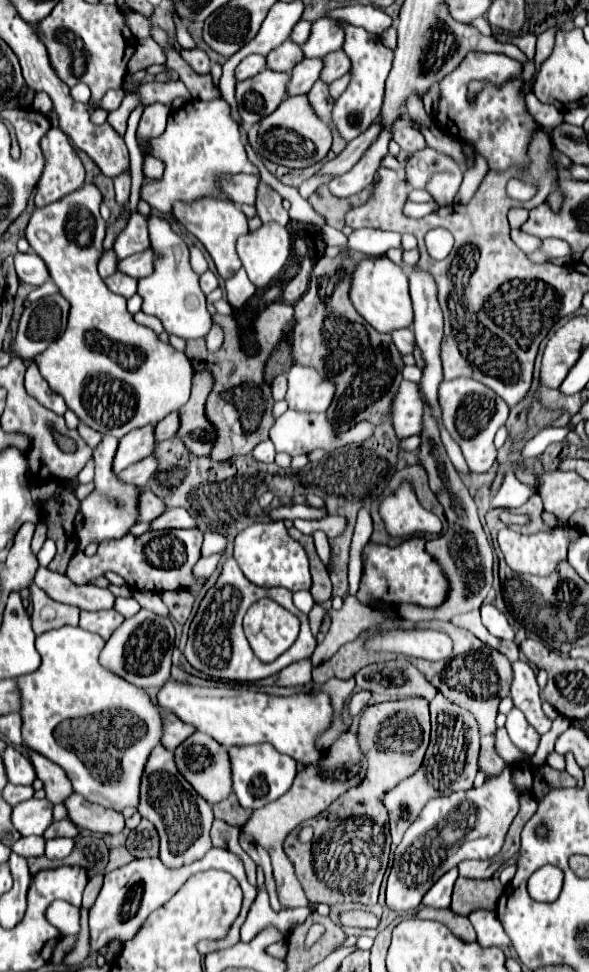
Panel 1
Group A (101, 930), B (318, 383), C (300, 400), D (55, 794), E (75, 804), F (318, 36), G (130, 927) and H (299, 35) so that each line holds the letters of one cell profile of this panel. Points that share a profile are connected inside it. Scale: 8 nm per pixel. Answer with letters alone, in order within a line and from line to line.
A G
B C
D
E
F
H

